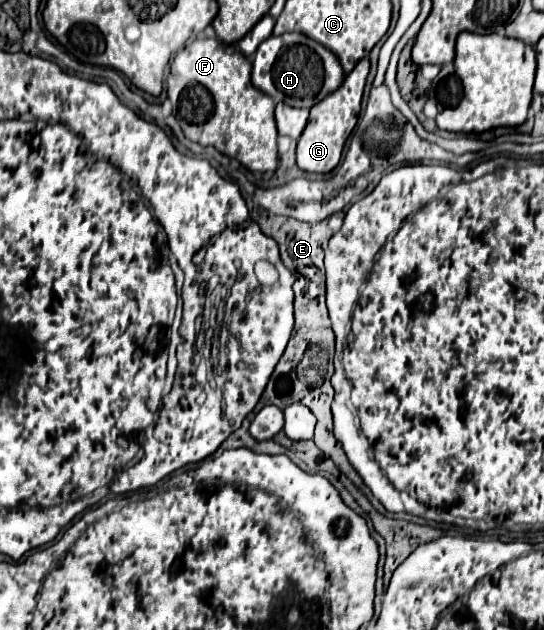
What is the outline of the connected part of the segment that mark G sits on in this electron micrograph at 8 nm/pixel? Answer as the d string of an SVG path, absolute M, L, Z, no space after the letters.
M362 58L362 62L358 62L358 66L344 78L340 88L334 90L332 94L328 94L322 102L318 102L310 110L310 122L306 124L306 130L304 130L302 138L298 140L298 148L296 148L296 162L302 170L306 170L306 172L332 172L338 166L338 162L342 158L344 144L358 122L368 72L370 72L370 60Z

